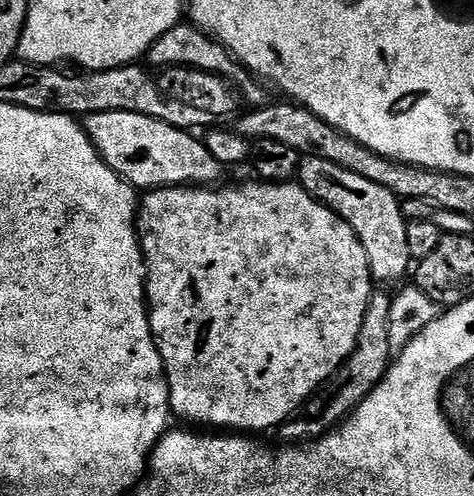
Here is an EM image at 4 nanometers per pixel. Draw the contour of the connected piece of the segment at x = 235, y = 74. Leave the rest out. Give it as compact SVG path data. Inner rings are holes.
M181 21L176 24L174 29L162 33L162 37L158 37L158 41L154 41L154 45L148 50L146 63L152 69L193 67L196 71L219 75L243 102L245 99L249 103L247 106L252 109L269 107L274 101L273 92L261 80L257 79L248 68L241 65L240 60L235 59L215 37L188 21Z

